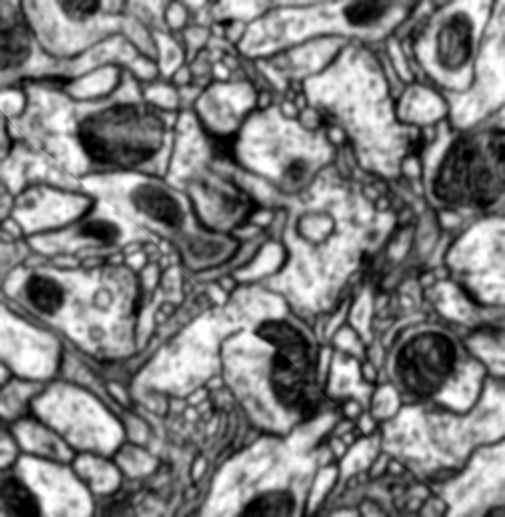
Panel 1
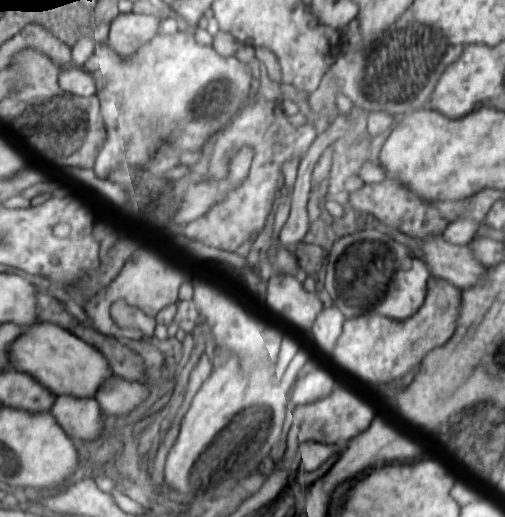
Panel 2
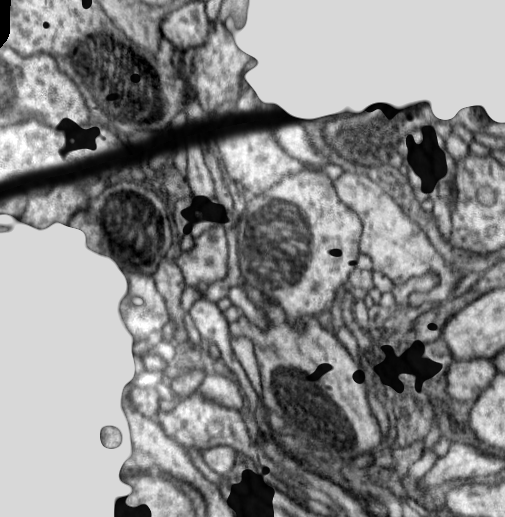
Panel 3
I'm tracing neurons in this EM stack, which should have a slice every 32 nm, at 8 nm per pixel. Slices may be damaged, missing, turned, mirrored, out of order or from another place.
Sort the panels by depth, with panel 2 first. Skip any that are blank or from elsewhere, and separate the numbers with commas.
2, 3, 1

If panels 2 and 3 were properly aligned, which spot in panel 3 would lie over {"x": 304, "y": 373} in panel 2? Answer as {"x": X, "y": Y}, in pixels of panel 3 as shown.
{"x": 228, "y": 378}

